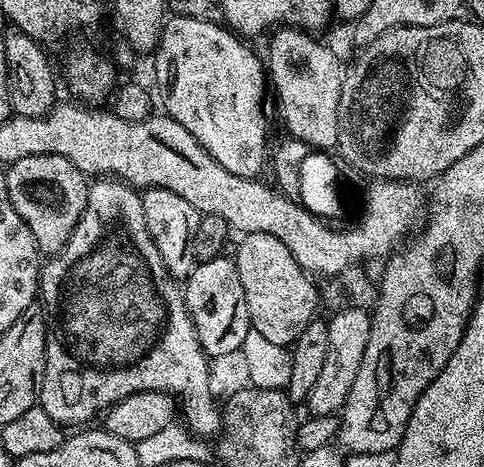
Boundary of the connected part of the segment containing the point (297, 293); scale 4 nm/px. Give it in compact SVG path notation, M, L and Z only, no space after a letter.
M251 231L239 239L241 241L232 258L244 288L251 328L271 343L291 346L317 314L318 293L312 283L314 281L278 237Z

